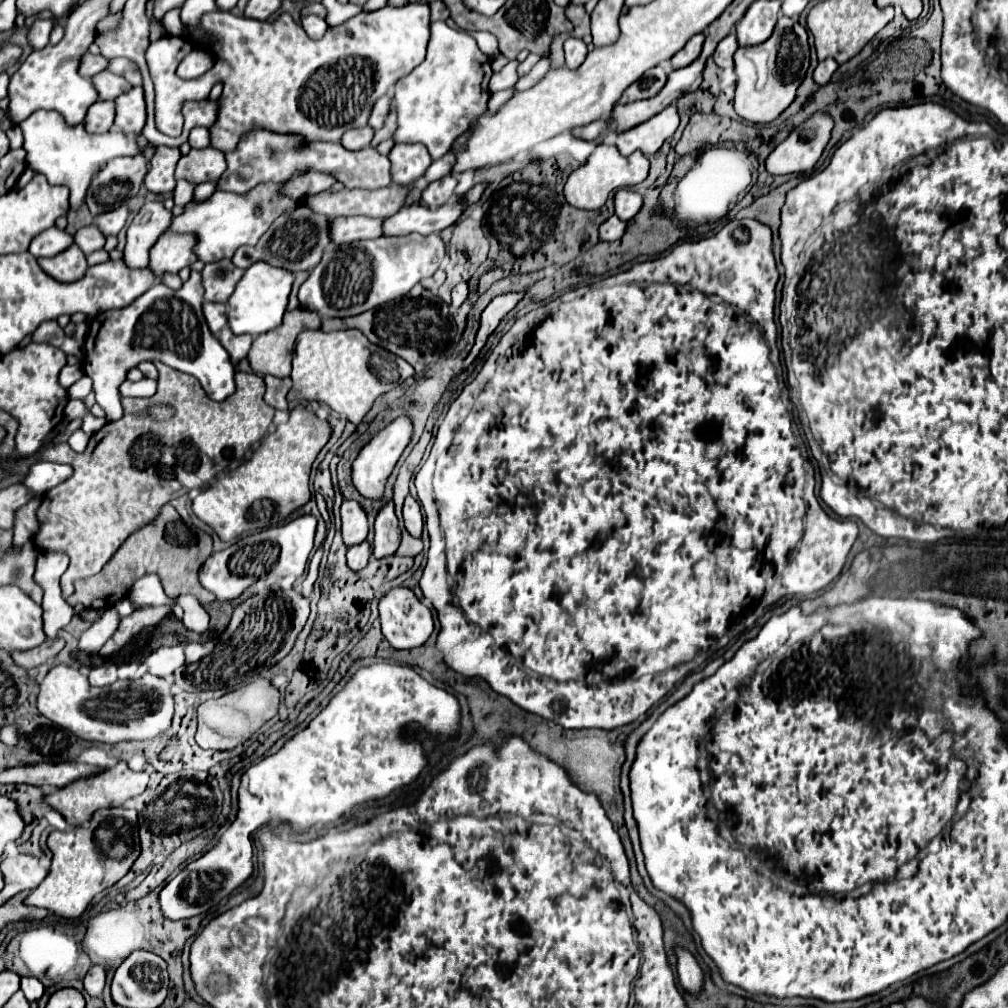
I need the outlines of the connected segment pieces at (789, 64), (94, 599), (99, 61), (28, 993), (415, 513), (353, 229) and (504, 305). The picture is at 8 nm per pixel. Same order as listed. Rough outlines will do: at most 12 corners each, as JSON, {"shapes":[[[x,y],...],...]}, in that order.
{"shapes":[[[781,16],[735,52],[735,112],[773,122],[809,70],[807,30]],[[163,506],[101,574],[77,580],[71,606],[107,610],[157,574],[169,598],[215,596],[197,572],[211,536]],[[85,54],[81,60],[81,76],[93,78],[107,70],[109,60]],[[21,978],[21,990],[29,1002],[45,992],[37,978]],[[405,498],[403,522],[411,536],[421,538],[423,516],[417,500]],[[335,218],[333,242],[381,238],[385,218]],[[501,294],[481,314],[473,350],[481,350],[523,294]]]}

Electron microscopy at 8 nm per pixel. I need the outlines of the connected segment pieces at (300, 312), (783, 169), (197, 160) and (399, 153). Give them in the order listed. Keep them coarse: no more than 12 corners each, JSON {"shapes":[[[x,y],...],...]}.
{"shapes":[[[297,308],[259,334],[249,350],[255,374],[287,378],[295,338],[321,318]],[[827,112],[809,120],[769,154],[771,174],[811,170],[833,126]],[[191,150],[177,164],[175,178],[201,184],[219,180],[223,152]],[[421,144],[389,152],[395,184],[411,184],[433,162]]]}

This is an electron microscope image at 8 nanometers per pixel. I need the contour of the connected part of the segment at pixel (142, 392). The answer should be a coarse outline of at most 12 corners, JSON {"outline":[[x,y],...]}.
{"outline":[[143,378],[123,382],[121,396],[151,398],[157,382]]}

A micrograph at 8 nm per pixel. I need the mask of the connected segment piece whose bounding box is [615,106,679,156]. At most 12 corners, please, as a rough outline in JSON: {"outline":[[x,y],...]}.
{"outline":[[667,106],[641,126],[619,134],[623,156],[653,156],[677,130],[679,114]]}

